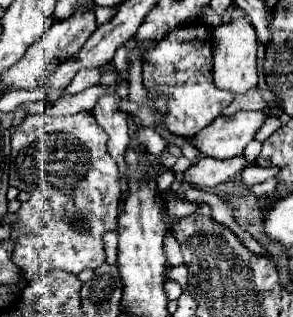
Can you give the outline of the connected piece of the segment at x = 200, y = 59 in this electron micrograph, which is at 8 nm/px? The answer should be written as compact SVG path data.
M200 20L192 26L180 26L168 32L152 50L144 54L142 68L146 90L166 100L166 128L178 136L198 134L234 100L230 92L218 90L212 84L212 30Z

